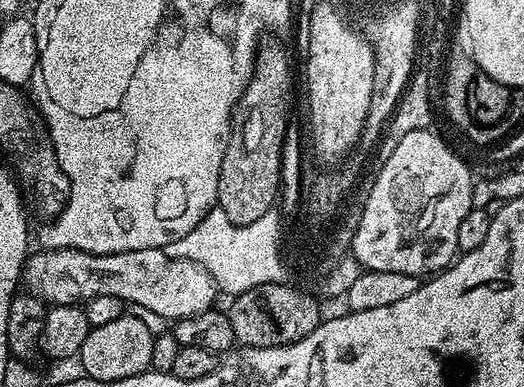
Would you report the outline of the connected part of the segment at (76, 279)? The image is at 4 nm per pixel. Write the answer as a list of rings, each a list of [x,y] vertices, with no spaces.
[[[163,249],[117,254],[91,254],[81,250],[44,250],[39,253],[33,253],[25,262],[22,282],[31,293],[52,306],[74,306],[88,303],[96,296],[116,296],[125,304],[132,305],[133,302],[160,318],[179,320],[217,305],[218,287],[210,272],[206,272],[202,264],[172,258]]]

